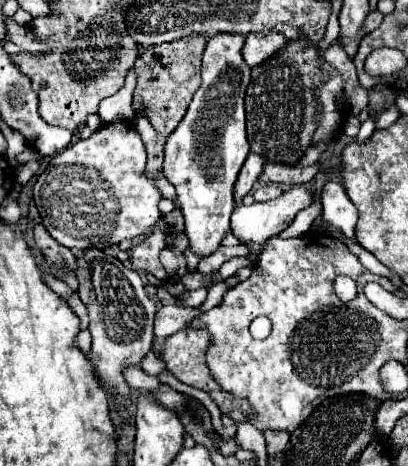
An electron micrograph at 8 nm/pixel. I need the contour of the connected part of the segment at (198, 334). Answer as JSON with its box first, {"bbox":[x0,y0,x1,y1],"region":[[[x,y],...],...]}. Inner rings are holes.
{"bbox":[160,327,222,395],"region":[[[188,327],[164,339],[160,359],[166,363],[166,369],[178,381],[214,395],[220,393],[222,389],[208,371],[204,357],[206,347],[208,347],[208,333]]]}

